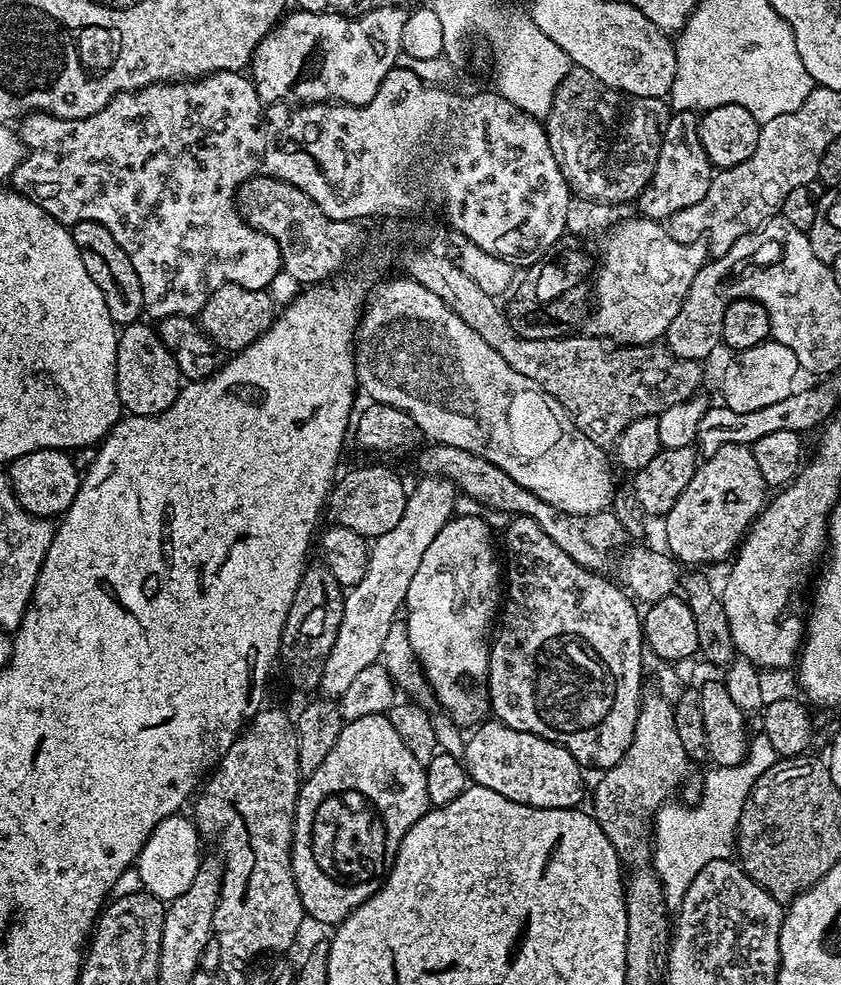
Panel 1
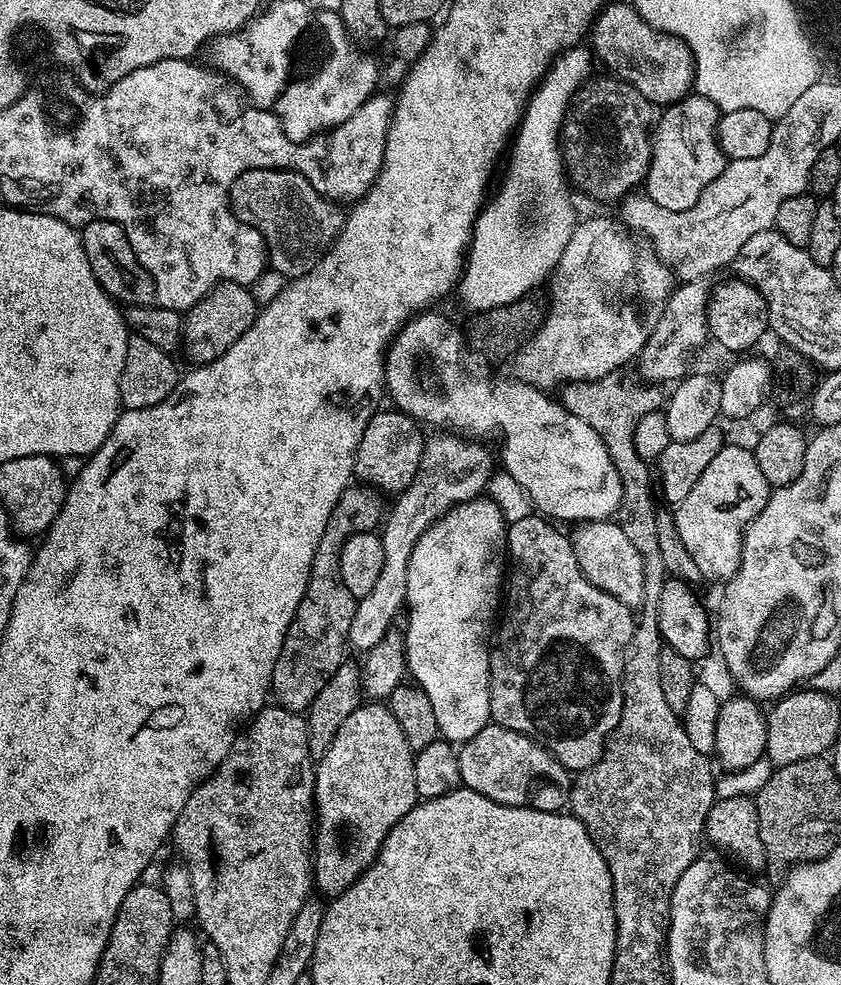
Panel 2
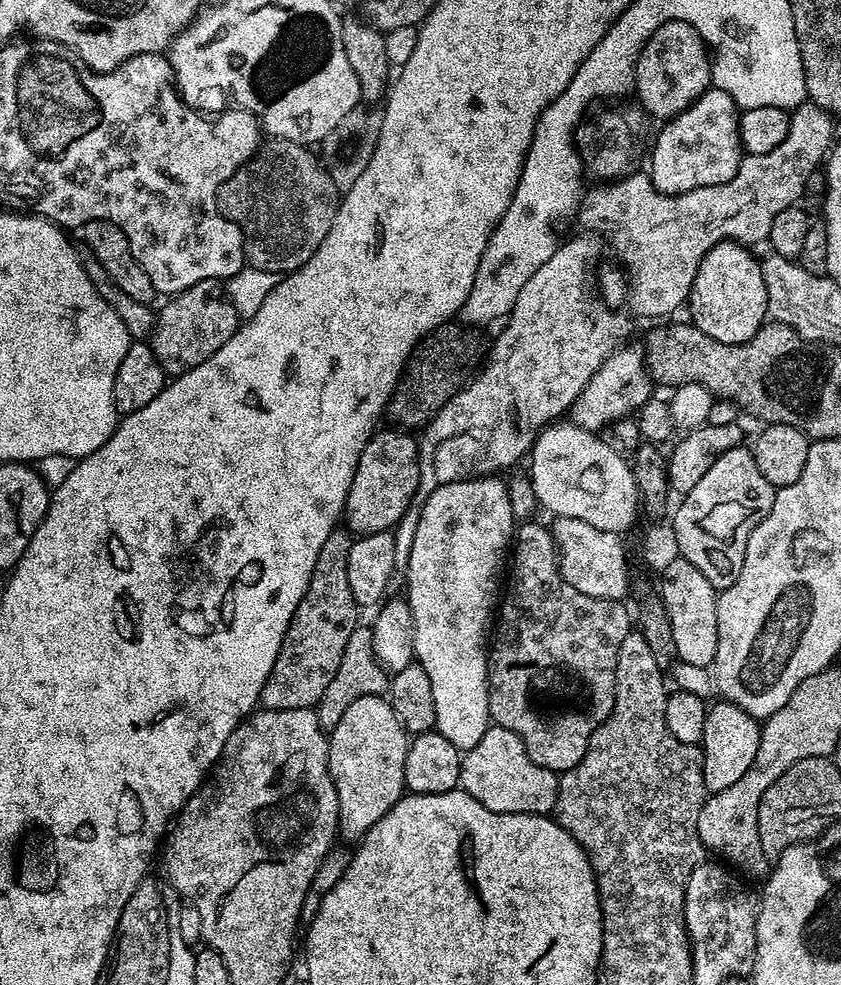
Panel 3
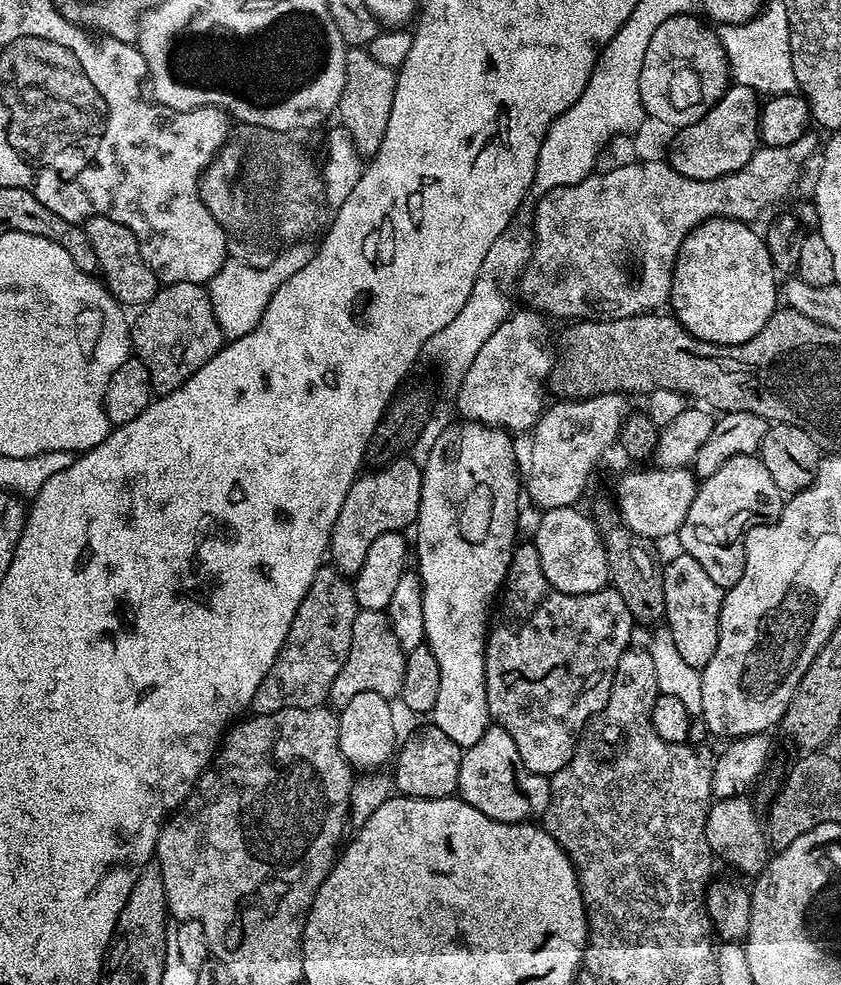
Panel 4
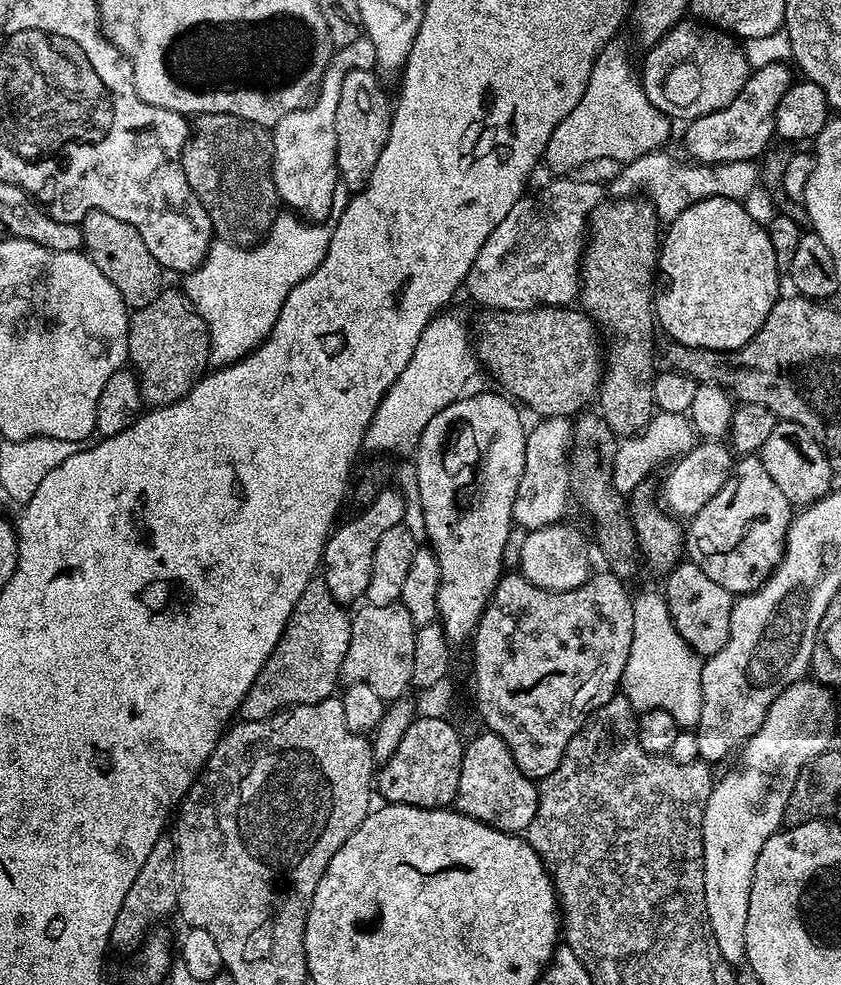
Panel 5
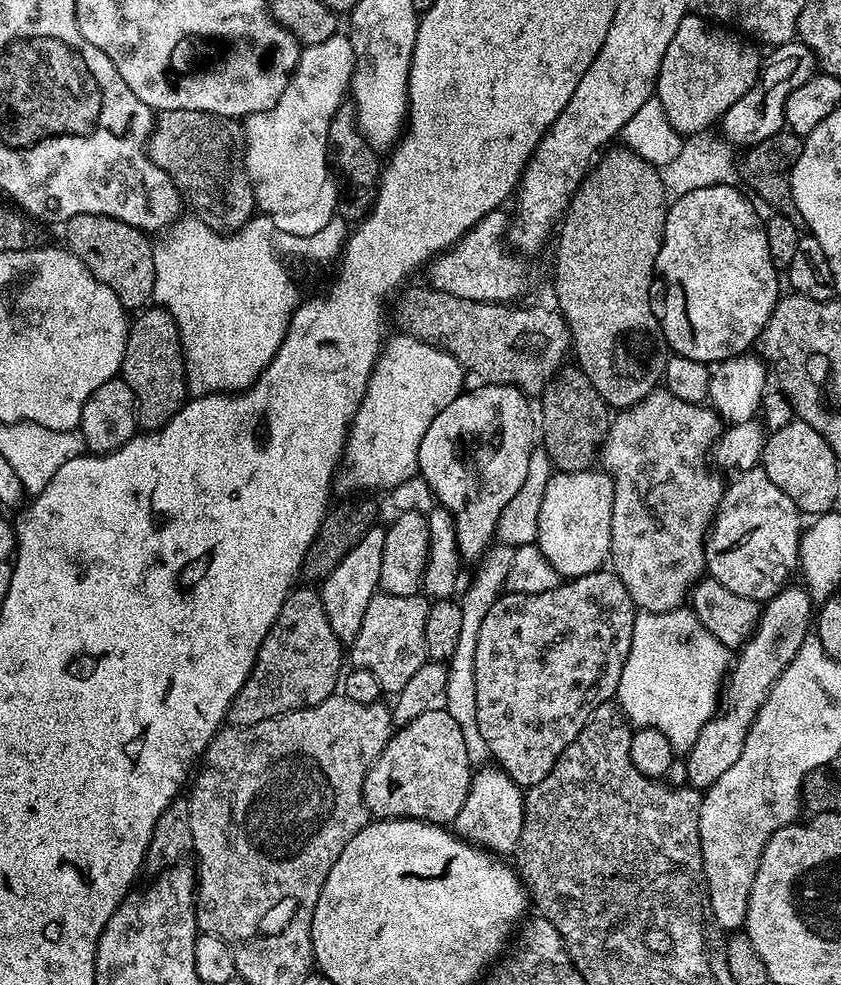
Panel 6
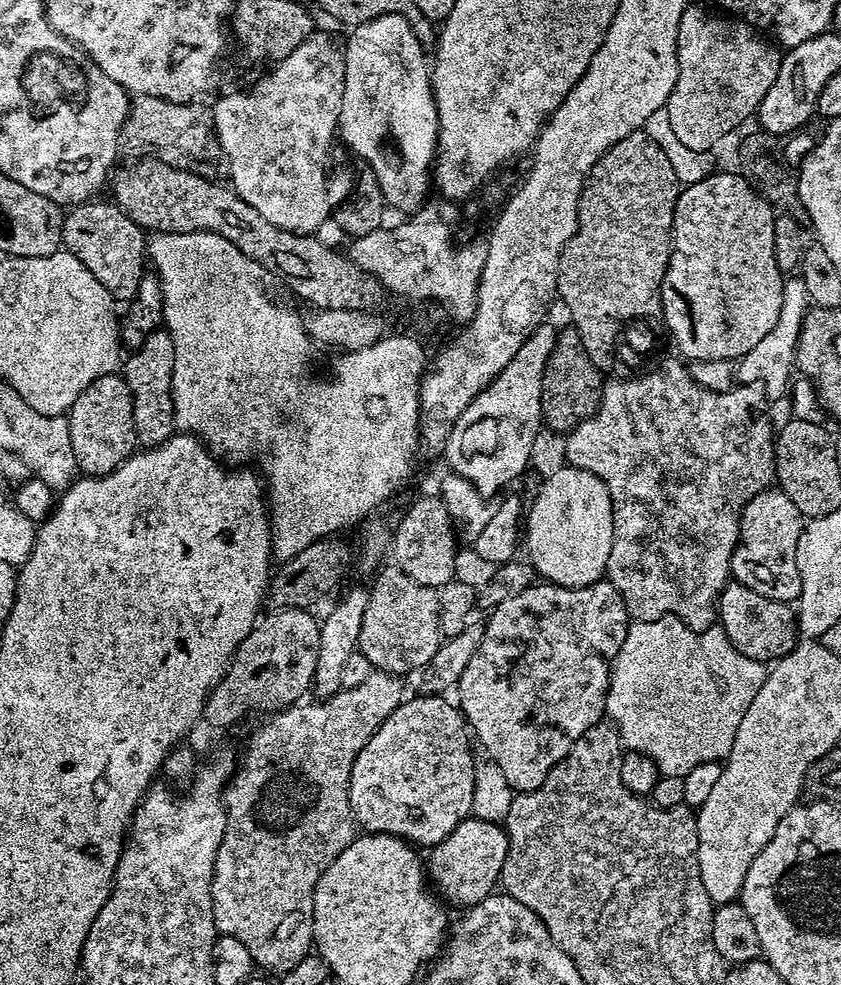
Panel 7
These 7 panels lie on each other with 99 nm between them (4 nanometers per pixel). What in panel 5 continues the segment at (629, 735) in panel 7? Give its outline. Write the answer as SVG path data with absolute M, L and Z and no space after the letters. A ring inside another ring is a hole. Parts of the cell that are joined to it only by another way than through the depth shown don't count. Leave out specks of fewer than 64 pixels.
M659 591L644 592L632 601L634 610L634 638L630 642L630 658L622 681L622 695L637 710L657 708L666 710L681 729L695 729L702 714L701 657L678 634L670 618L668 603Z

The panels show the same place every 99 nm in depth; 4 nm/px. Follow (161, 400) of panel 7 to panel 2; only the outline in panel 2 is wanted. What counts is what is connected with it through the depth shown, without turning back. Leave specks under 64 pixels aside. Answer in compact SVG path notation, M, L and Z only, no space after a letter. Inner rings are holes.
M225 280L211 288L193 308L183 313L182 352L189 356L193 365L208 364L218 359L250 326L256 321L258 301L252 297L251 291L243 284L235 284Z

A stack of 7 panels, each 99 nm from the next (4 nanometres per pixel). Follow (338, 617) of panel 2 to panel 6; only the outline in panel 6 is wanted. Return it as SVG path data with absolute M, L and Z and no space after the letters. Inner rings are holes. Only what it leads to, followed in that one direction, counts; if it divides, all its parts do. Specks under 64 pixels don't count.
M293 587L288 593L286 602L256 655L254 666L238 694L228 707L227 723L233 728L254 726L258 722L266 722L266 718L280 716L283 712L292 712L295 708L309 708L318 702L326 702L337 691L342 680L340 668L340 651L342 645L339 638L330 630L330 622L326 618L326 610L322 606L322 598L315 587Z

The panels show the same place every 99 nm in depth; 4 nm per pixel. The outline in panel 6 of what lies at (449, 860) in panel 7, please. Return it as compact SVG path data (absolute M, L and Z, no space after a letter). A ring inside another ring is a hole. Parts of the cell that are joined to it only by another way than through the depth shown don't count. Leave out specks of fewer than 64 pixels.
M480 766L472 773L472 786L466 794L466 802L462 802L462 810L452 819L450 828L461 840L475 844L501 858L515 853L518 838L522 838L522 822L524 821L524 792L498 766Z

